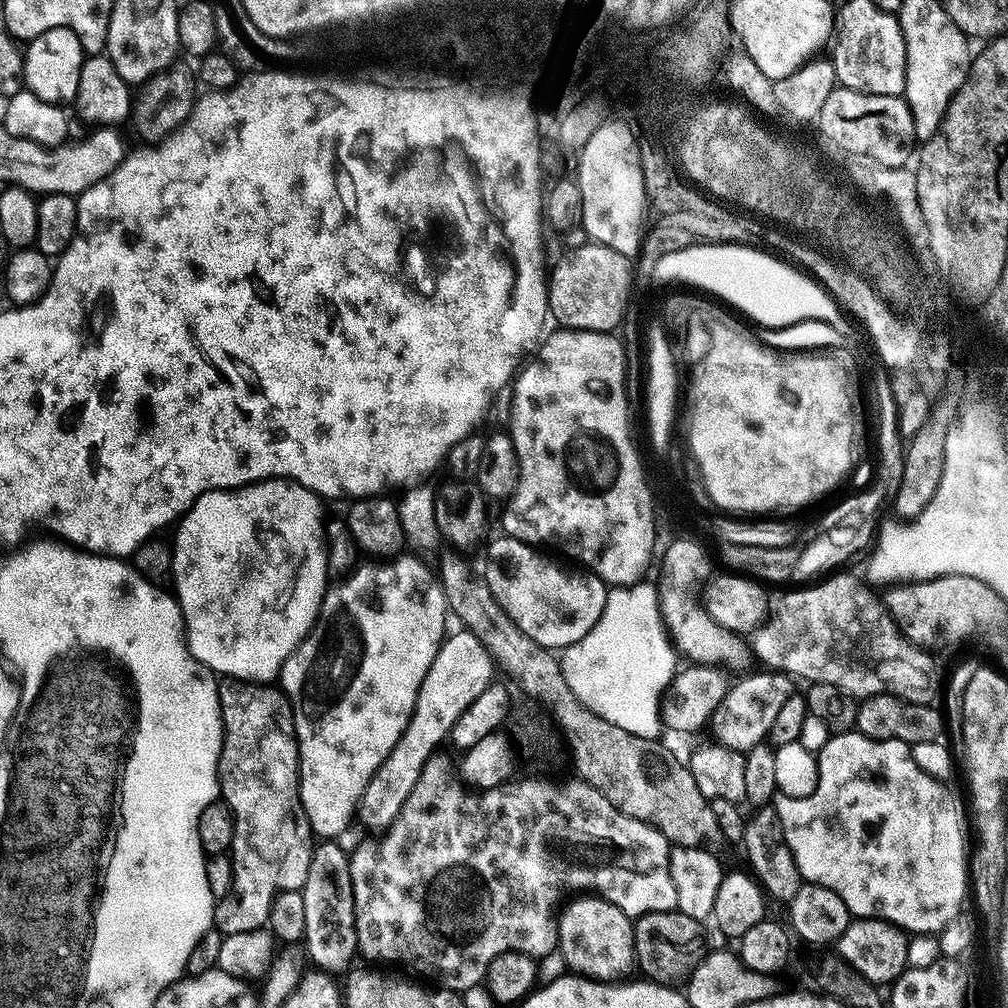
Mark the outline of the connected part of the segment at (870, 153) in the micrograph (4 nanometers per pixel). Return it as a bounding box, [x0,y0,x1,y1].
[818,87,914,168]

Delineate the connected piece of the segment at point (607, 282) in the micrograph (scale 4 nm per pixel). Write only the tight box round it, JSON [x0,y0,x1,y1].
[548,242,629,332]

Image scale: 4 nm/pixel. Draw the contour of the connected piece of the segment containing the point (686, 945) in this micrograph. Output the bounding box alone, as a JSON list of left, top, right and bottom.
[635,910,706,985]

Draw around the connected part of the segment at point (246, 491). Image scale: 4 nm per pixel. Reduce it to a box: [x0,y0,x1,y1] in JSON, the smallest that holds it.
[170,478,330,682]

